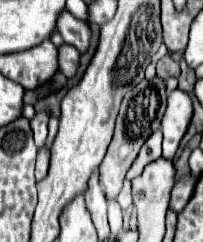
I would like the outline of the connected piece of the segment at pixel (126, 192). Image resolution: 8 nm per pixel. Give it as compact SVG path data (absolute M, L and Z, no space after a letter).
M127 179L124 181L123 187L117 197L117 202L123 210L133 204L133 197L131 195L131 181Z

